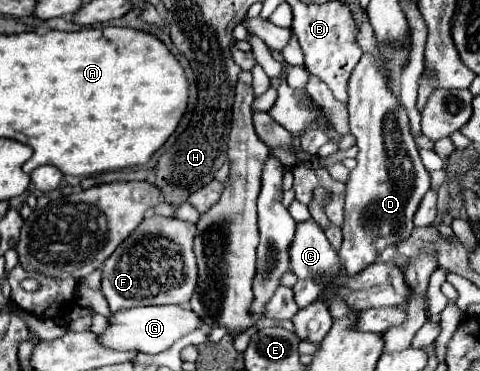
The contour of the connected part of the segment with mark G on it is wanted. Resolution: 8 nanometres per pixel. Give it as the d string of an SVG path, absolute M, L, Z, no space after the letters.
M158 305L158 307L134 307L120 309L112 313L108 319L108 327L98 341L114 351L142 351L142 353L162 353L168 349L178 337L198 329L202 321L196 317L192 309L184 309L180 305Z

